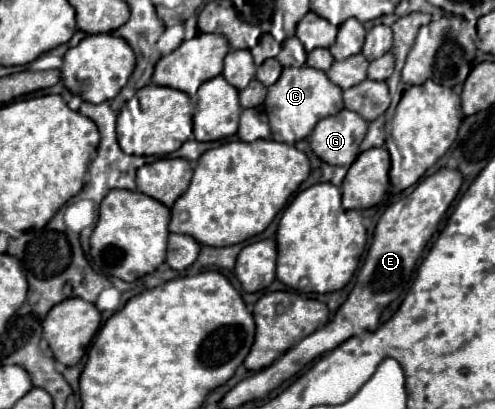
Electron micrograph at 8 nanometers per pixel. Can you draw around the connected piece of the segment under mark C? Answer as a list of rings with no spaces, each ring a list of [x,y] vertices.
[[[309,66],[301,68],[285,68],[279,76],[279,82],[275,86],[269,86],[267,98],[265,98],[265,112],[271,126],[271,138],[285,144],[295,144],[299,140],[305,140],[315,124],[331,114],[337,114],[343,108],[343,90],[333,84],[323,70],[315,70]]]

